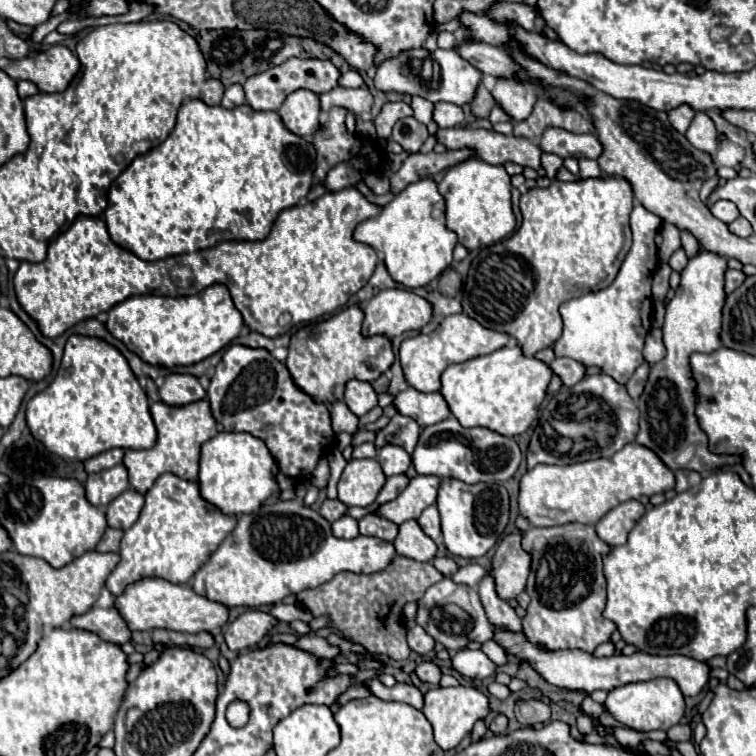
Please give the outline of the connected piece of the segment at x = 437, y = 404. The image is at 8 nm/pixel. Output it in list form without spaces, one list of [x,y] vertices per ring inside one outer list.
[[[412,387],[398,393],[392,405],[398,413],[412,417],[420,427],[428,427],[450,417],[450,409],[440,393],[420,393]]]

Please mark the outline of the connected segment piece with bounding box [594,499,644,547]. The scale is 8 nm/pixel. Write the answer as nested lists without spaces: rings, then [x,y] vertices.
[[[626,501],[608,511],[598,523],[596,523],[596,533],[602,541],[606,541],[610,547],[612,545],[624,545],[628,541],[628,533],[636,525],[636,521],[644,515],[644,505],[640,501]]]

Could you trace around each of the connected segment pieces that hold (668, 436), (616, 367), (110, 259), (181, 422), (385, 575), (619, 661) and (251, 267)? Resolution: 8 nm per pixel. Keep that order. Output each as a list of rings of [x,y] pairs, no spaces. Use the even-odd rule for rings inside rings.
[[[700,245],[700,251],[688,261],[682,271],[680,287],[676,289],[674,299],[666,305],[666,321],[664,321],[664,345],[666,357],[658,361],[650,369],[648,383],[644,393],[638,399],[640,409],[640,431],[636,443],[652,449],[672,471],[676,469],[694,469],[702,475],[708,475],[720,465],[740,463],[738,457],[718,457],[708,453],[706,435],[696,423],[694,415],[694,381],[690,377],[690,353],[712,353],[720,347],[720,321],[722,321],[722,305],[726,299],[724,293],[724,273],[728,269],[726,257],[712,253]],[[686,447],[694,447],[694,455],[686,461],[680,453]]]
[[[636,203],[630,215],[630,227],[632,247],[616,279],[606,289],[586,293],[560,305],[564,329],[560,339],[554,343],[556,357],[570,357],[580,361],[584,367],[598,367],[614,381],[620,381],[620,385],[626,385],[630,375],[640,367],[640,361],[644,361],[642,349],[652,317],[650,283],[658,267],[658,247],[654,239],[662,227],[662,221],[640,203]]]
[[[78,217],[72,227],[58,235],[48,247],[42,263],[20,263],[14,289],[22,309],[36,321],[44,337],[60,337],[72,325],[92,319],[134,295],[182,295],[170,281],[170,267],[176,261],[142,261],[130,251],[112,243],[106,223],[98,217]]]
[[[158,401],[158,403],[150,405],[150,413],[152,413],[154,425],[158,429],[158,441],[150,449],[142,449],[142,451],[128,449],[124,453],[122,463],[128,469],[130,487],[138,493],[146,493],[154,485],[154,481],[164,473],[172,473],[186,481],[196,481],[200,447],[202,447],[202,443],[206,443],[208,439],[218,435],[216,421],[210,413],[208,401],[196,401],[196,403],[184,405],[184,407],[172,407],[172,405]]]
[[[396,557],[392,561],[392,565],[382,571],[382,573],[374,573],[374,575],[356,575],[356,573],[338,573],[332,581],[316,587],[316,589],[306,589],[298,595],[298,601],[302,607],[306,607],[308,611],[312,611],[314,617],[318,615],[330,615],[332,625],[336,629],[340,629],[346,637],[350,637],[352,641],[364,645],[370,653],[380,653],[386,655],[390,659],[406,659],[410,653],[410,647],[406,645],[406,631],[408,625],[404,625],[402,621],[402,607],[408,601],[418,601],[426,589],[434,583],[438,583],[444,575],[440,571],[434,569],[432,563],[418,563],[412,561],[408,557]]]
[[[496,629],[494,641],[512,657],[516,657],[520,663],[528,663],[542,679],[548,683],[560,687],[560,689],[578,689],[584,693],[592,693],[596,689],[612,691],[626,683],[638,683],[638,681],[650,681],[658,677],[670,677],[678,683],[680,691],[686,697],[698,695],[704,685],[708,683],[708,671],[710,667],[706,663],[700,663],[696,659],[684,657],[684,655],[648,655],[648,653],[634,653],[634,655],[612,655],[612,657],[594,657],[592,653],[584,653],[580,649],[560,649],[560,651],[548,651],[540,645],[532,645],[524,633],[508,633],[508,629]]]
[[[346,187],[336,193],[326,193],[312,203],[296,205],[292,211],[284,209],[274,221],[274,227],[264,241],[224,241],[200,253],[176,255],[168,259],[178,259],[184,265],[192,267],[194,285],[190,289],[194,291],[204,291],[206,287],[216,283],[226,285],[230,289],[234,307],[244,317],[244,325],[248,325],[250,331],[258,331],[260,335],[274,339],[278,335],[288,333],[300,323],[308,323],[328,313],[334,313],[336,309],[344,307],[348,299],[368,283],[378,257],[372,247],[356,243],[352,239],[352,231],[358,223],[378,213],[380,207],[372,205],[356,187]]]

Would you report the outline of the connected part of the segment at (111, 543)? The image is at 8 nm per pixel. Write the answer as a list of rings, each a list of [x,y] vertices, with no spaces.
[[[108,527],[104,531],[104,539],[100,539],[100,543],[96,545],[96,551],[98,553],[116,553],[118,545],[120,545],[120,539],[122,539],[122,531]]]

